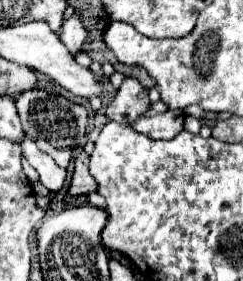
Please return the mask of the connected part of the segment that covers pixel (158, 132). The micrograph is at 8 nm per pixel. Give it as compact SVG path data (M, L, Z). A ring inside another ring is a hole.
M166 110L164 114L148 114L136 120L132 128L154 140L172 140L184 130L184 112Z

